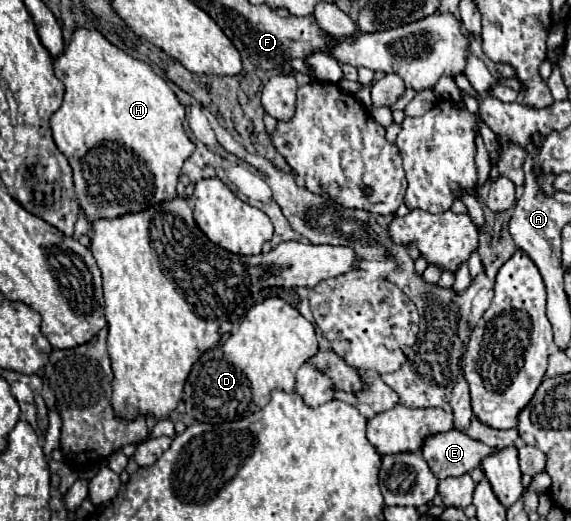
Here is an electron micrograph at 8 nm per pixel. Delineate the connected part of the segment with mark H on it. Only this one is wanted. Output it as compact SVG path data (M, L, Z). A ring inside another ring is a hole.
M86 27L76 29L68 47L54 59L54 73L64 83L66 93L50 125L56 147L74 169L74 189L88 219L112 219L176 197L178 175L182 163L192 155L194 143L184 133L184 107L178 103L170 85L148 63L118 49L100 31Z

